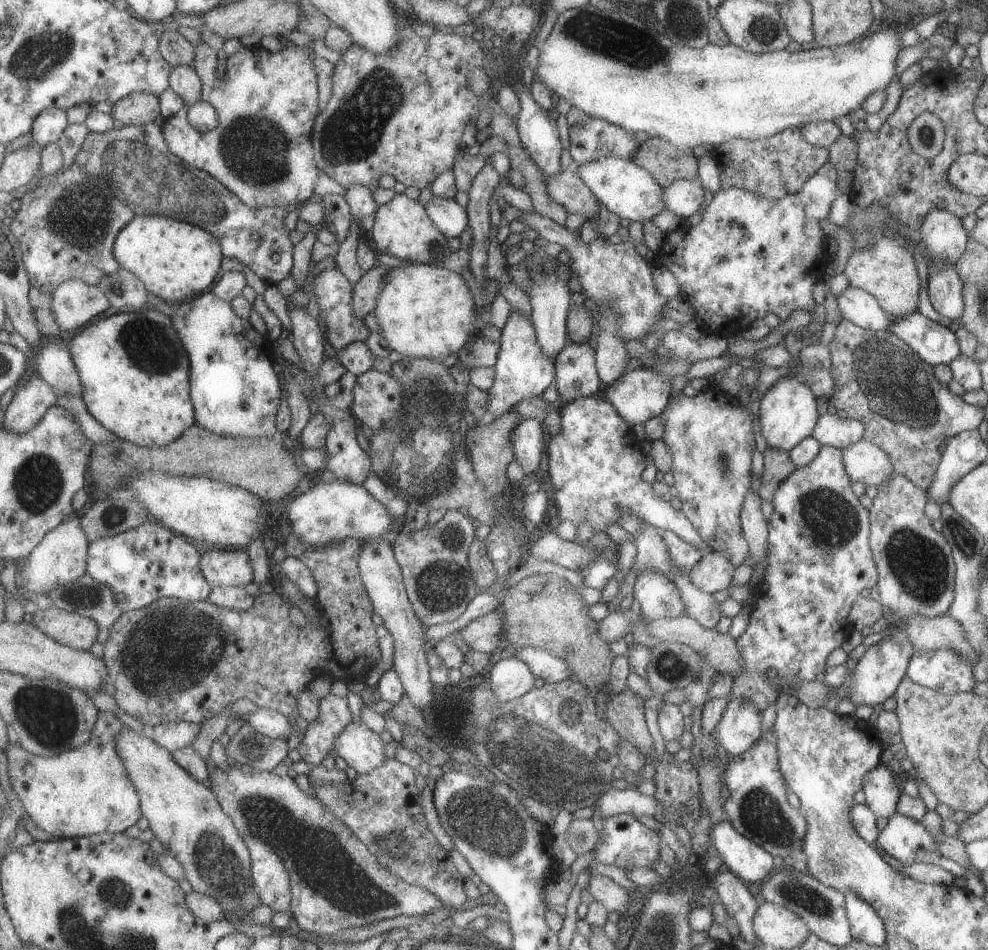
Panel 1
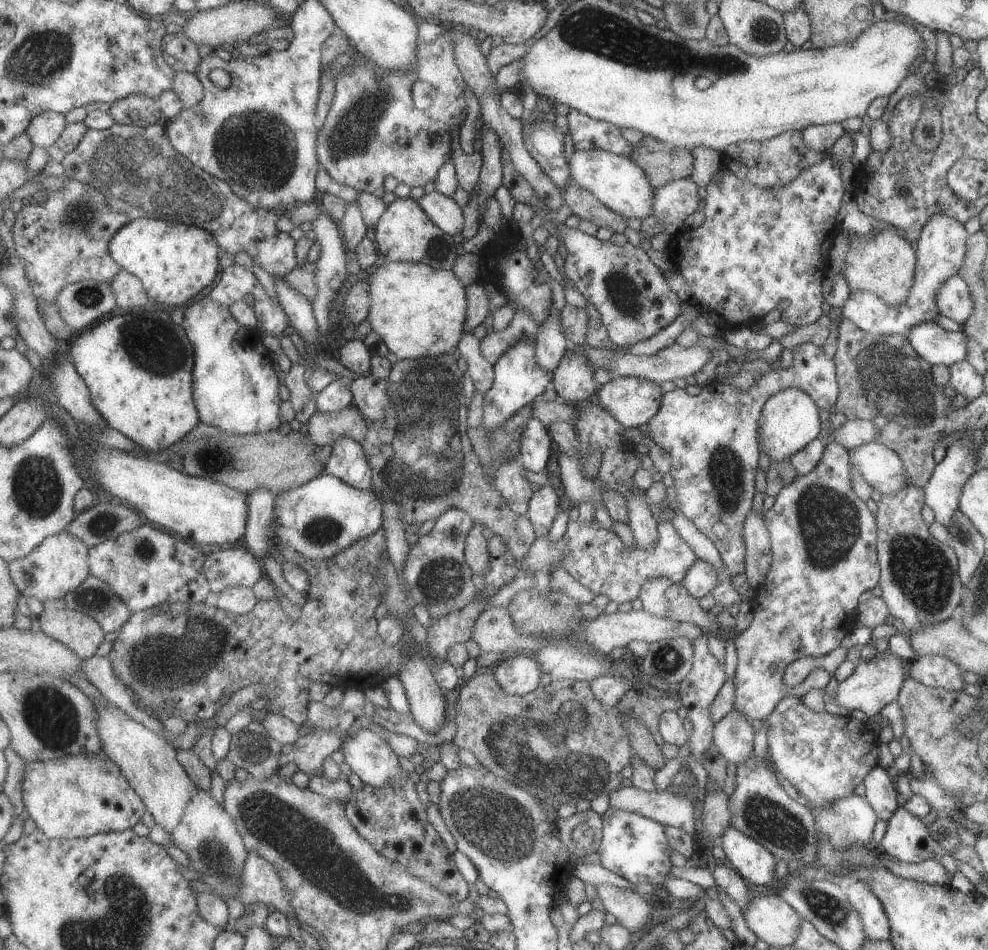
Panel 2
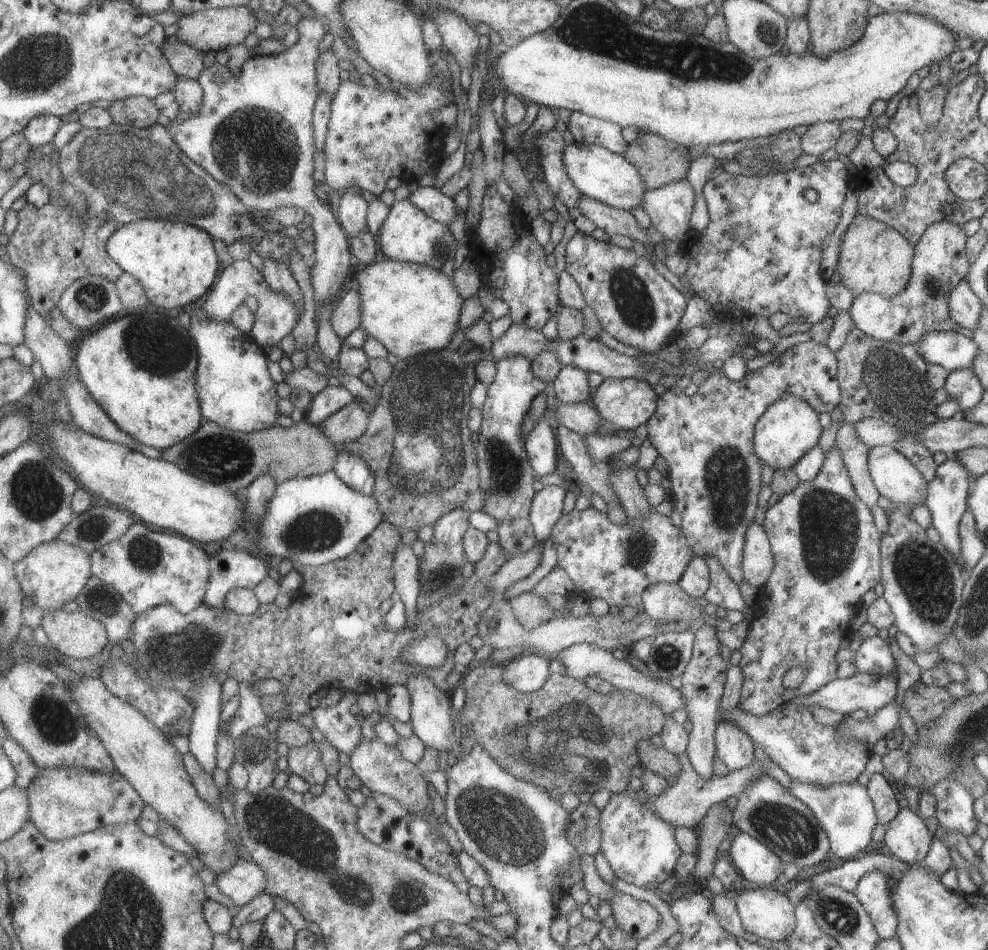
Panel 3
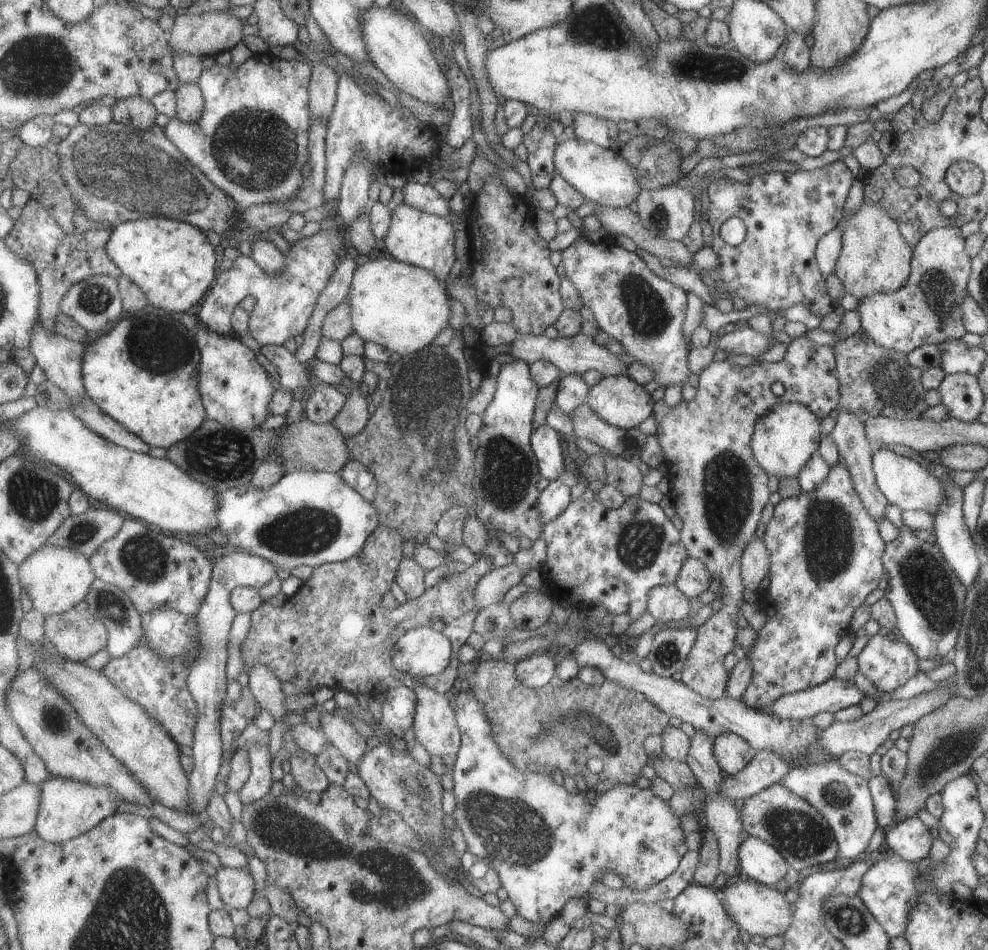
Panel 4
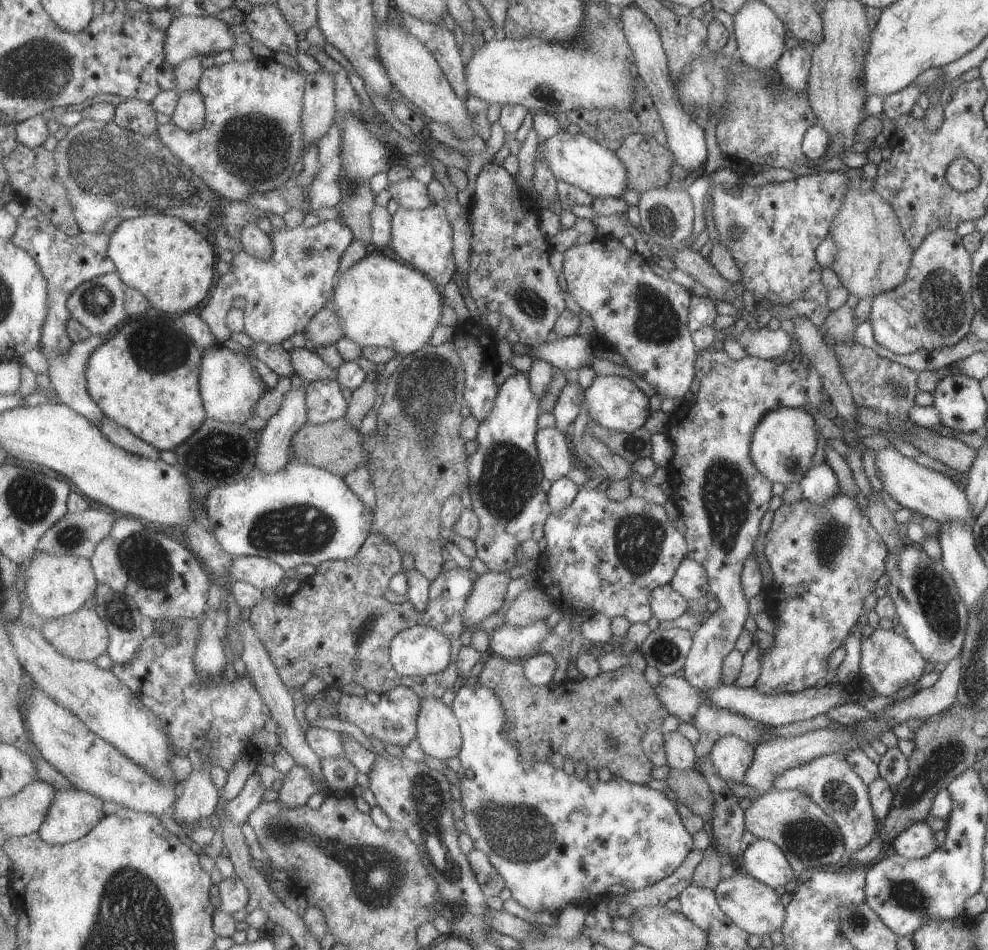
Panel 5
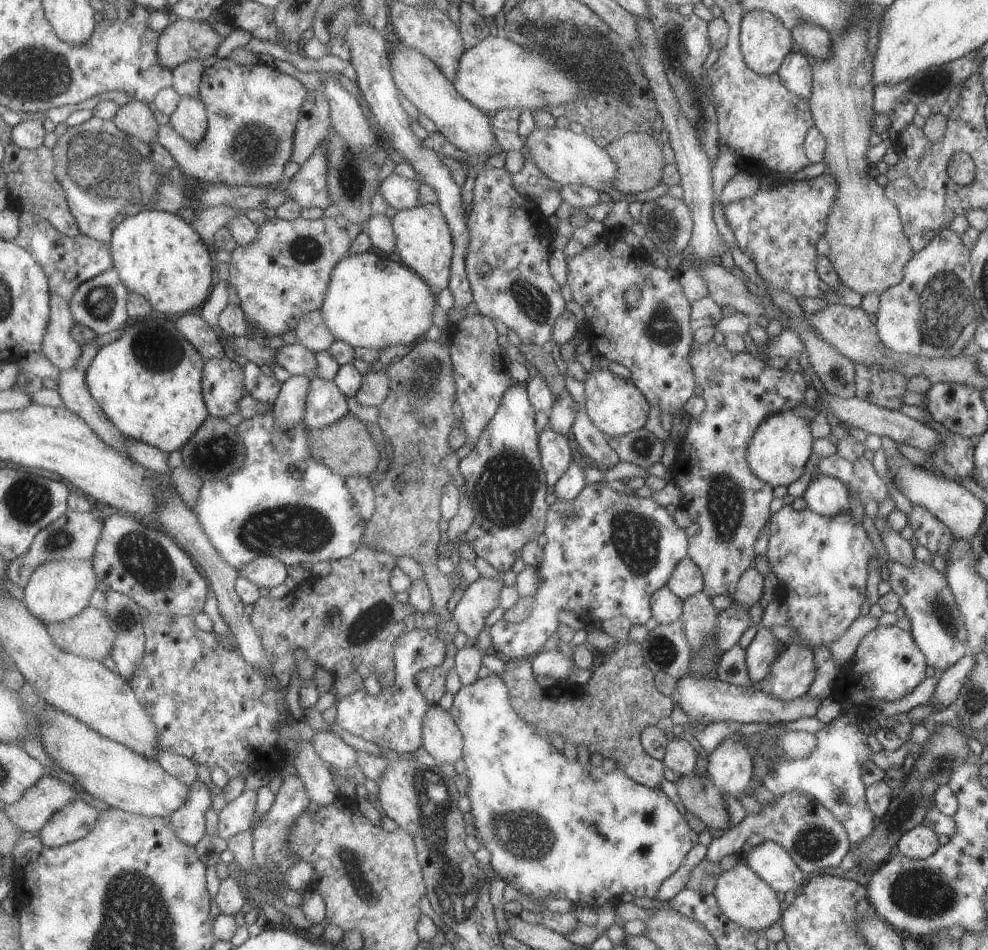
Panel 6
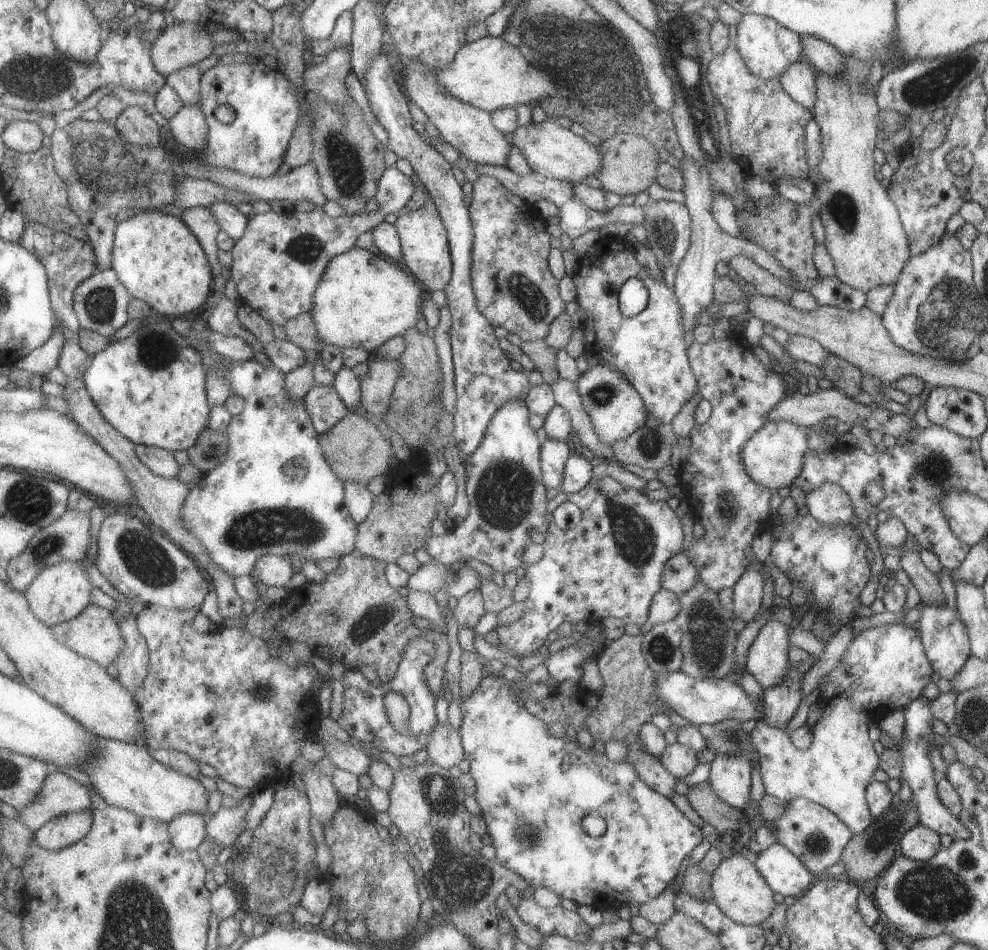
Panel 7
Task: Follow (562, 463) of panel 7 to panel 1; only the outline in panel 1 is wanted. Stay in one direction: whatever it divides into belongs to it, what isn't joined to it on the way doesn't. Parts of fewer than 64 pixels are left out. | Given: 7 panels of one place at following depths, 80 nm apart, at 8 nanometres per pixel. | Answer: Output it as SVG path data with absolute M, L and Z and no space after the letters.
M523 419L512 432L512 444L516 460L526 472L529 475L537 472L546 446L543 423L535 419Z

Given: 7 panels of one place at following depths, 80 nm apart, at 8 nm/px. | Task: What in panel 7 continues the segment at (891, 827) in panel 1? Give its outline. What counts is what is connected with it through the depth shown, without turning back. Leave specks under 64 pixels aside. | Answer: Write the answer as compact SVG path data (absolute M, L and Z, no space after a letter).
M920 824L909 828L899 842L901 855L915 861L930 860L940 850L940 837Z

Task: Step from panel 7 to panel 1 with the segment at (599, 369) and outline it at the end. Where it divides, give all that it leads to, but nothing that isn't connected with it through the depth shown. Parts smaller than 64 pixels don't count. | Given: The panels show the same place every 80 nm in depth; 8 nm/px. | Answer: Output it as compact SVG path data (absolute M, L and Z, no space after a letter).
M637 367L627 370L615 382L602 387L602 392L603 396L618 411L619 416L632 427L664 411L672 394L669 382L671 382L671 377L665 373L660 373L651 367Z

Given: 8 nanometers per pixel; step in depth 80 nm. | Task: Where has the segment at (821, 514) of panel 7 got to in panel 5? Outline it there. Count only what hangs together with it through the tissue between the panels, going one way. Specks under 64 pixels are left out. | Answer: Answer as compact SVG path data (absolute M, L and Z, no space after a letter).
M825 461L811 465L798 482L802 498L815 504L826 503L835 493L838 485L835 474Z

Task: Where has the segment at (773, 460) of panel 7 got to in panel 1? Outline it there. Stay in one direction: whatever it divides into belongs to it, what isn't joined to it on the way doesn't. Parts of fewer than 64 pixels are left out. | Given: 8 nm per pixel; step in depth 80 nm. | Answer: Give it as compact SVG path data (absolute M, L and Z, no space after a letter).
M787 375L779 377L766 390L759 401L760 433L766 440L766 446L780 451L788 451L795 443L809 437L817 422L815 409L816 396L806 384L795 377Z

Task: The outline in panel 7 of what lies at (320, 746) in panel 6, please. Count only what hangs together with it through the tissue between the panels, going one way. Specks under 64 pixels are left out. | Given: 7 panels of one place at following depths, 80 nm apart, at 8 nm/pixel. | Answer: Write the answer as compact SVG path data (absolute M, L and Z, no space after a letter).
M341 740L324 743L324 750L337 768L344 769L358 778L367 774L371 759L364 750L356 748L353 744L341 742Z

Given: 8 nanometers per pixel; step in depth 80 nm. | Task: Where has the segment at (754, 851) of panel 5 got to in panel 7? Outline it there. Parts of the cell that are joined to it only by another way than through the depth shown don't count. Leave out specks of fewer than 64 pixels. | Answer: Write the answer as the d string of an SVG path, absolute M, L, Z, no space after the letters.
M775 843L761 850L753 860L755 870L767 882L773 893L783 897L797 899L813 884L812 875L795 854L791 854L785 846Z

